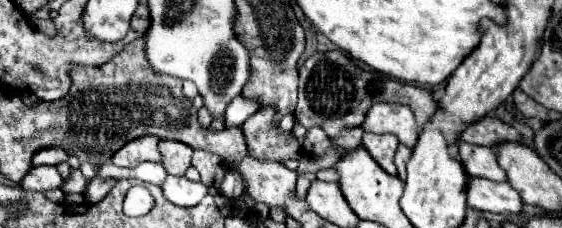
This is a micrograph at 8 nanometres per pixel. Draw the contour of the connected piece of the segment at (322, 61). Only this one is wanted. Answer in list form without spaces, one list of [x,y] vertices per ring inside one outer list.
[[[341,50],[317,52],[299,68],[299,104],[295,110],[295,120],[305,128],[321,126],[327,134],[337,136],[343,128],[359,126],[365,120],[369,108],[377,102],[397,102],[409,106],[415,112],[419,126],[423,126],[437,108],[437,102],[429,90],[397,82],[379,72],[363,70]]]

